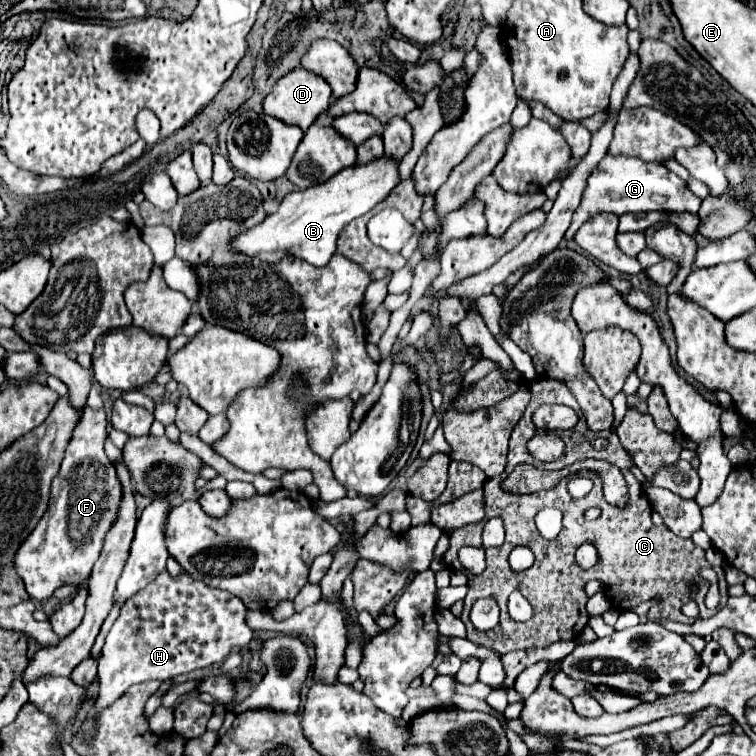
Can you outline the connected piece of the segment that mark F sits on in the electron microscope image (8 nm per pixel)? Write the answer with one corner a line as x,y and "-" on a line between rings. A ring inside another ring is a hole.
86,408
72,432
60,472
54,478
48,510
14,554
16,574
22,578
32,600
48,600
52,592
64,584
82,586
102,552
102,536
106,536
110,522
114,522
122,494
114,466
104,452
104,438
104,410

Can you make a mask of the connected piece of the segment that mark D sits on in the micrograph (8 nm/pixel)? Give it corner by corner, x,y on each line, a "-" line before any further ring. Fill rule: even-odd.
300,66
298,70
292,70
290,74
286,74
284,78
280,78
276,82
274,90
264,98
264,112
286,124
294,124
306,132
310,128
310,124
314,124
314,120
330,108
330,104
332,104
330,86
326,86
326,82
322,82
322,78
318,78
316,74
310,74
308,70
304,70

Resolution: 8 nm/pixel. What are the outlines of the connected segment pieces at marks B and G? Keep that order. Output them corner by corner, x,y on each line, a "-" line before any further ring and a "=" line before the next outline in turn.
380,156
368,164
356,164
346,170
340,170
334,178
330,178
324,184
306,190
296,190
282,200
278,212
266,216
262,224
234,238
230,246
242,256
258,256
260,260
266,262
276,262
284,254
292,254
316,268
326,266
326,262
334,254
340,230
354,218
370,212
394,190
394,186
398,186
400,182
398,166
400,160
=
606,152
604,158
598,162
598,166
592,170
592,174
586,178
586,188
584,188
584,194
582,194
582,202
580,202
580,206
576,208
574,216
572,216
572,224
570,224
568,232
566,232
566,238
574,238
576,230
578,230
588,218
592,218
592,216
596,216
596,214
602,214
602,212
616,214
616,216
622,216
622,214
628,214
628,212
650,212
650,210
692,212
692,214
696,214
700,202
702,202
702,200
688,190
686,182
682,182
682,178
678,178
674,172
666,170
666,166
656,164
656,162
646,162
646,160
636,158
636,156
624,156
624,154
612,156
610,152

